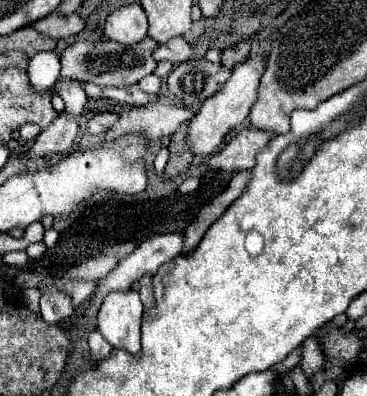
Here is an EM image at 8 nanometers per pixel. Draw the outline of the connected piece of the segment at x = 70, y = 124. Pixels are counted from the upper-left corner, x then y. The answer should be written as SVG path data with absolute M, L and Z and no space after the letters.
M65 111L57 115L53 125L41 131L41 135L35 139L31 151L27 157L49 157L53 153L69 153L73 149L73 139L79 133L79 117L71 117Z

